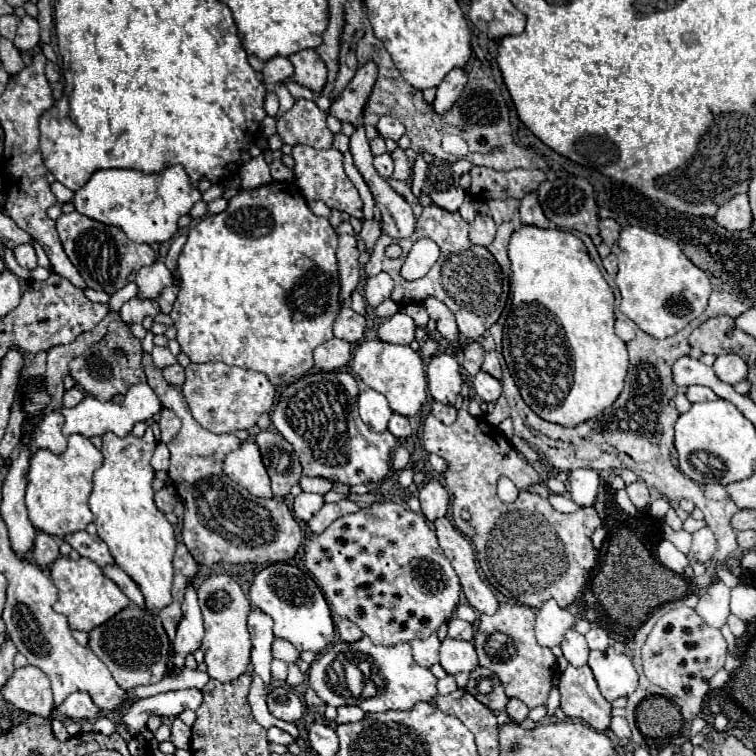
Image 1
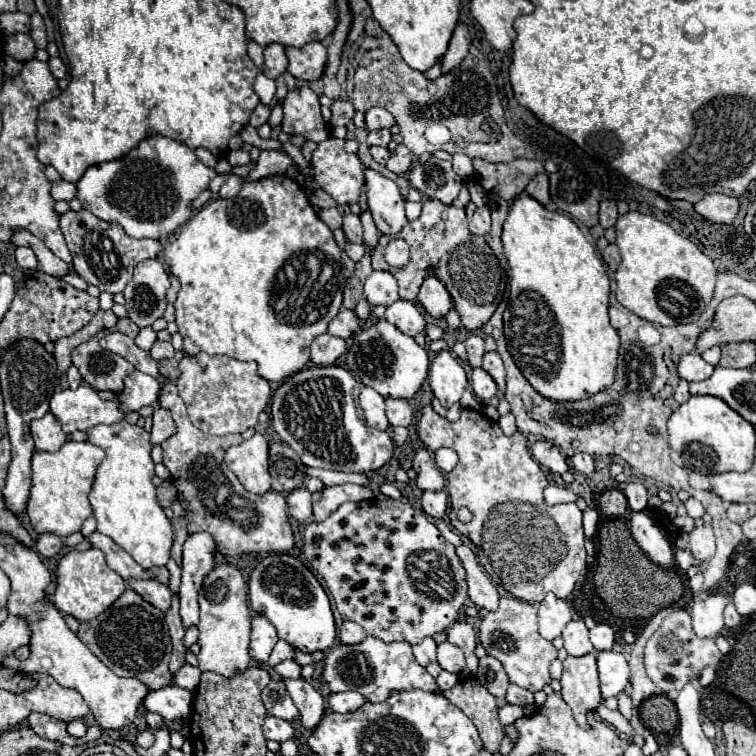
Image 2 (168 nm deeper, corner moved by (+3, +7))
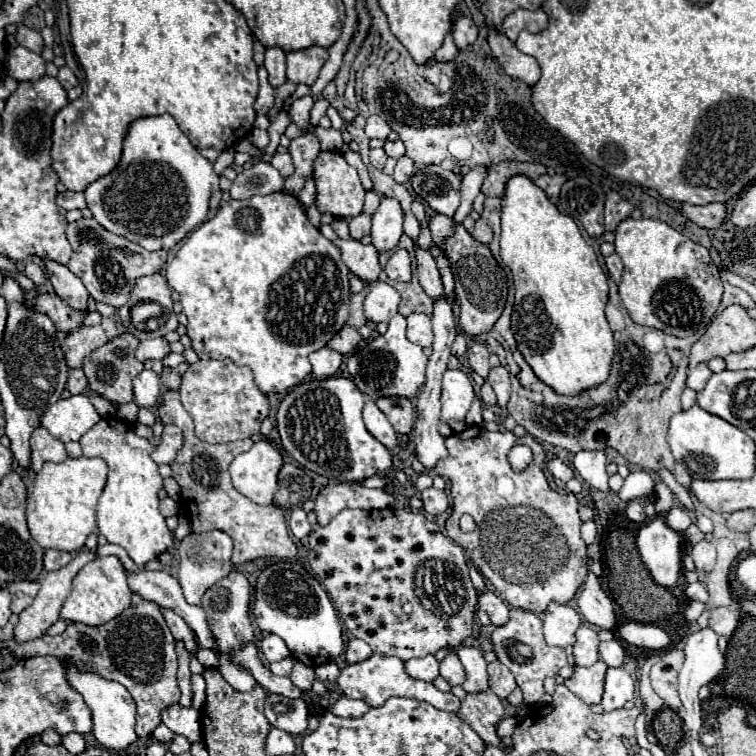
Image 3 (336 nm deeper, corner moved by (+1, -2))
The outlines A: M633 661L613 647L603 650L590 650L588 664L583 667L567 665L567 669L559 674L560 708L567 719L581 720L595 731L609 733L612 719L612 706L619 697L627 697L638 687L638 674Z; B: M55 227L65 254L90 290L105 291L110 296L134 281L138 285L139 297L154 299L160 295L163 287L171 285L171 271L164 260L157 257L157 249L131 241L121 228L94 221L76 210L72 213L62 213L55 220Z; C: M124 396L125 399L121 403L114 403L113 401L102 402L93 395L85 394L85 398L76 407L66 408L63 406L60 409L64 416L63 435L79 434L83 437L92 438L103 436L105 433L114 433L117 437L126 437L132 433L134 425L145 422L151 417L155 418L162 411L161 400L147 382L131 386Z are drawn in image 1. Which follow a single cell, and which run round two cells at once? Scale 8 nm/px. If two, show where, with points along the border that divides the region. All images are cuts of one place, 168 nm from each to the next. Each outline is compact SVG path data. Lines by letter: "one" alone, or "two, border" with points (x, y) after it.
A: two, border (588, 663), (598, 690), (610, 702)
B: two, border (157, 257), (150, 264), (144, 265), (133, 276), (133, 280)
C: one

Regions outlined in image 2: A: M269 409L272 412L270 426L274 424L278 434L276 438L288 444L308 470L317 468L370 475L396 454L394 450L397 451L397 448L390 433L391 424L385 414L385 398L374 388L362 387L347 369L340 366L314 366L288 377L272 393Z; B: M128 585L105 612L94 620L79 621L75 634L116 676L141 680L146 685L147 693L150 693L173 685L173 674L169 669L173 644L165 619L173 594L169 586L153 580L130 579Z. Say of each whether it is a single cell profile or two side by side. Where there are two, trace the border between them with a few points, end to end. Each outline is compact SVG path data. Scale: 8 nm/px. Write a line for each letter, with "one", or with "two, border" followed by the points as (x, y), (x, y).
A: two, border (362, 387), (358, 395), (358, 403), (365, 420), (373, 427), (389, 431)
B: two, border (129, 587), (147, 601), (164, 613)

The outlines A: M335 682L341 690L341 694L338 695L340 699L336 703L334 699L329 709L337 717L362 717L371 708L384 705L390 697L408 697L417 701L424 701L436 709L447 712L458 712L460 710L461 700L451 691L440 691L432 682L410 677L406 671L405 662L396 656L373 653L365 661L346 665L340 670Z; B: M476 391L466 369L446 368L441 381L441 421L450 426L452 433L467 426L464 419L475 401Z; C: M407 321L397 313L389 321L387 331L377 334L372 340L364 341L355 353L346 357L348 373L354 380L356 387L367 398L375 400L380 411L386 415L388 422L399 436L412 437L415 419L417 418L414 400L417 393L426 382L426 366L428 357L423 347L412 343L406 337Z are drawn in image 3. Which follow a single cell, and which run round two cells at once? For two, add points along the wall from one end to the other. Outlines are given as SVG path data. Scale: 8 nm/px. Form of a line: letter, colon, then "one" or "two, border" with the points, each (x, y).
A: two, border (341, 694), (364, 700), (371, 707)
B: one
C: two, border (374, 399), (380, 396), (403, 396), (413, 401)

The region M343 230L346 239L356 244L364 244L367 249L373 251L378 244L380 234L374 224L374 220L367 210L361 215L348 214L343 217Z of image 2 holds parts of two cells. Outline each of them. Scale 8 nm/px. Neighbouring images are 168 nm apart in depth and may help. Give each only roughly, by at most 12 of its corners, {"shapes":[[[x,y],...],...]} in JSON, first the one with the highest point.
{"shapes":[[[369,210],[362,213],[363,244],[373,251],[379,231]],[[360,215],[343,217],[343,230],[349,242],[363,244]]]}

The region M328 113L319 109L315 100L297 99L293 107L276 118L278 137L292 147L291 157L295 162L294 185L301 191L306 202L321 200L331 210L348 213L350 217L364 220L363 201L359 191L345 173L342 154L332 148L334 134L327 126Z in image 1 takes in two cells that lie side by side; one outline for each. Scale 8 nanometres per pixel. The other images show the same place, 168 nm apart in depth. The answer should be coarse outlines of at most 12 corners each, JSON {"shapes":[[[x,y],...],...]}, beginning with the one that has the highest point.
{"shapes":[[[297,99],[276,118],[278,137],[291,147],[330,149],[328,113]],[[292,147],[306,202],[364,220],[359,191],[334,148]]]}

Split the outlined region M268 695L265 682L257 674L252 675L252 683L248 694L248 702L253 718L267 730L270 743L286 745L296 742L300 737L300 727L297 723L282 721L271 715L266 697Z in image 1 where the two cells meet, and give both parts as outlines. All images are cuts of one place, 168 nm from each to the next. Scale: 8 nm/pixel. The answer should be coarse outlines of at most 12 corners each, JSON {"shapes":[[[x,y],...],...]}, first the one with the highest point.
{"shapes":[[[257,674],[247,699],[255,721],[265,729],[278,727],[299,739],[297,723],[271,715],[265,682]],[[270,727],[270,743],[286,746],[296,742],[290,733]]]}

